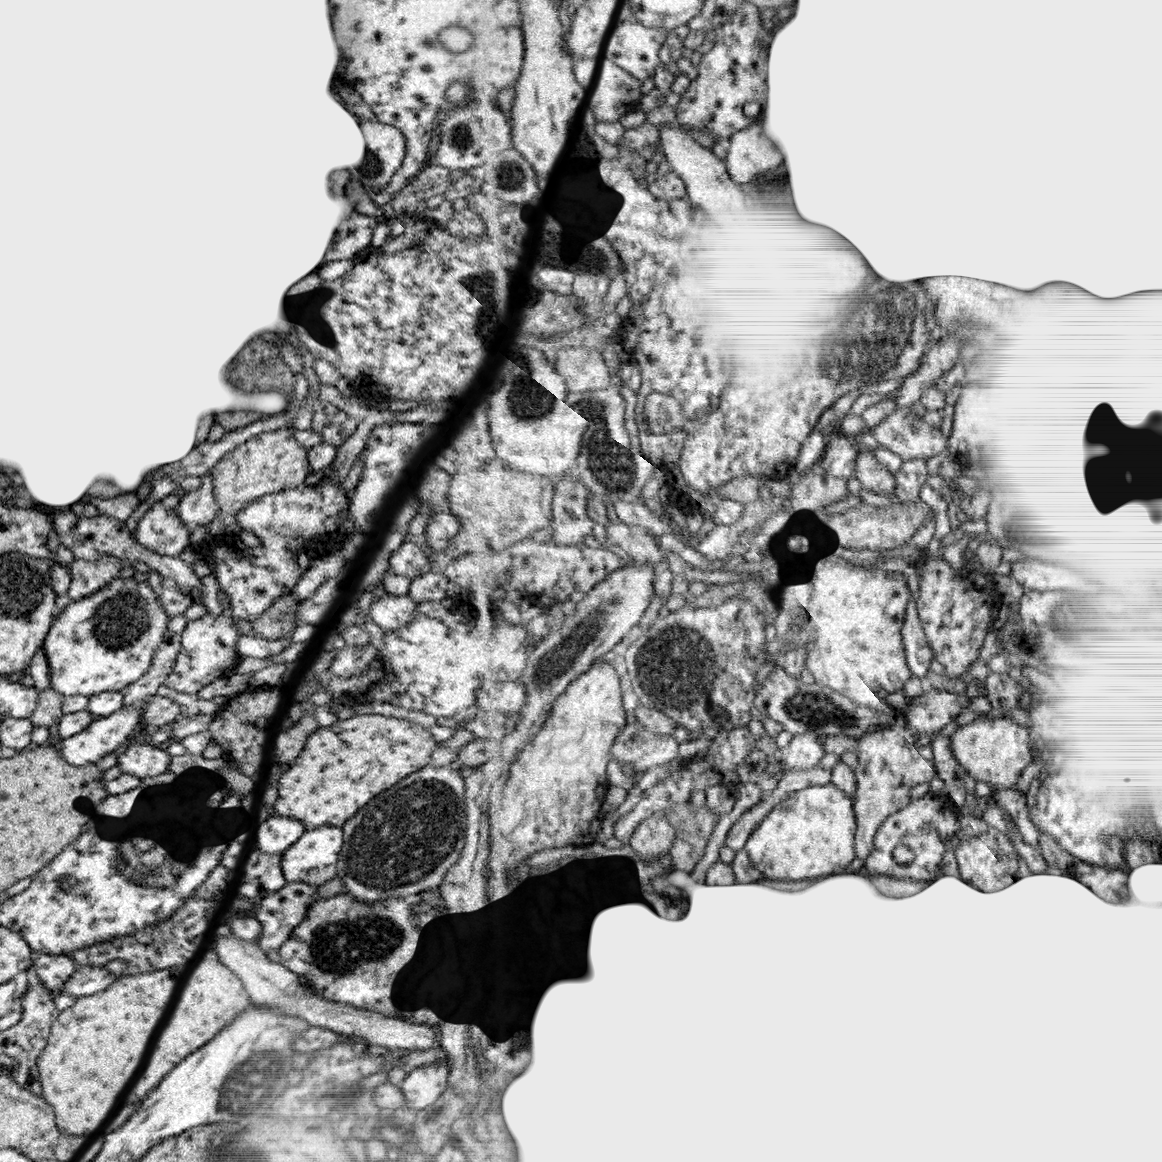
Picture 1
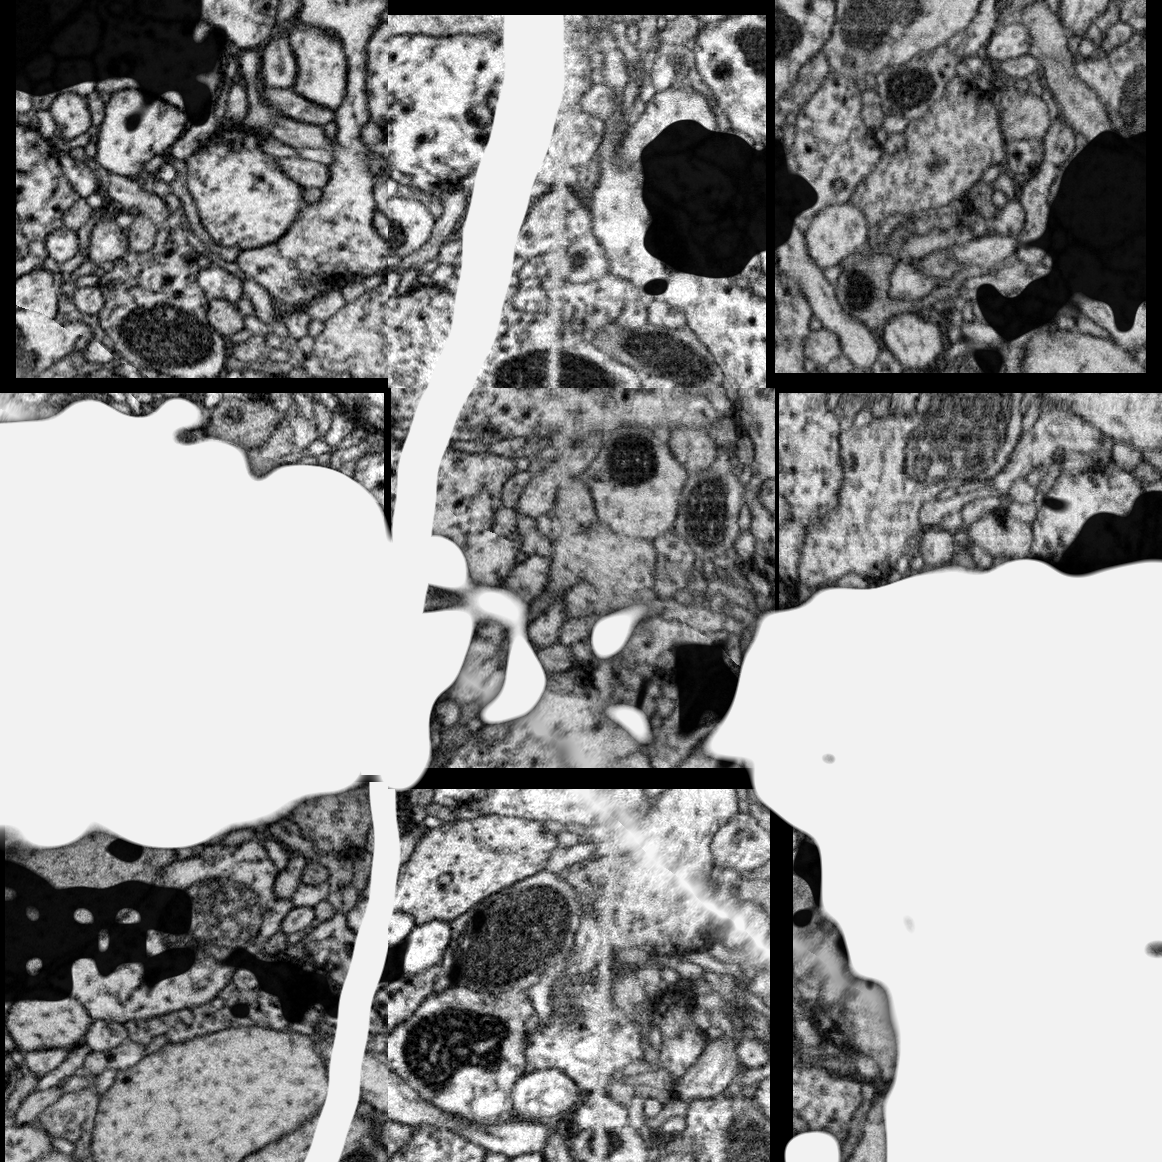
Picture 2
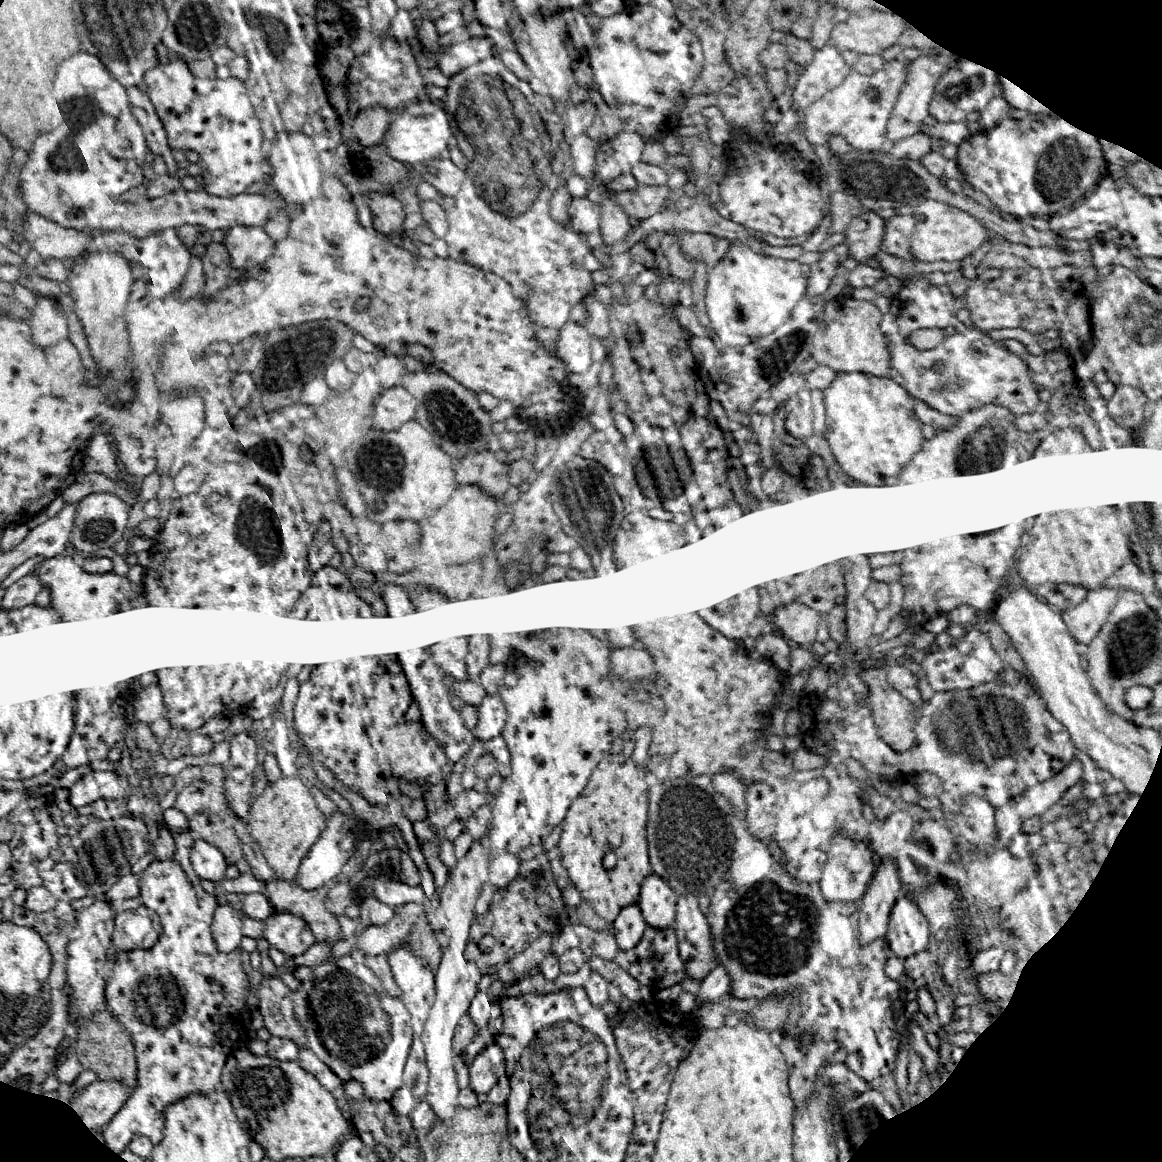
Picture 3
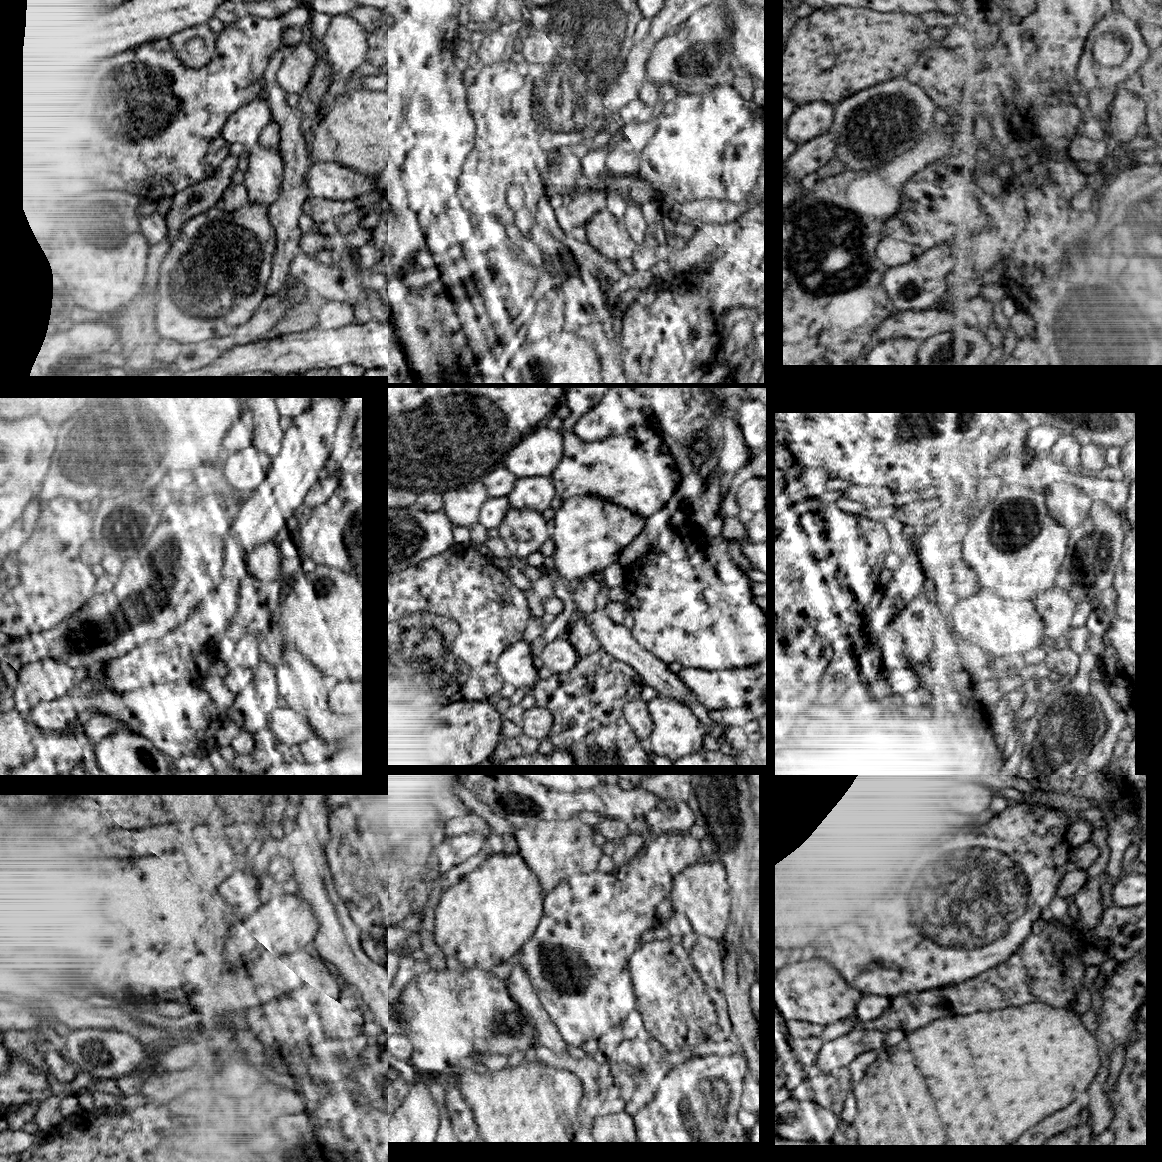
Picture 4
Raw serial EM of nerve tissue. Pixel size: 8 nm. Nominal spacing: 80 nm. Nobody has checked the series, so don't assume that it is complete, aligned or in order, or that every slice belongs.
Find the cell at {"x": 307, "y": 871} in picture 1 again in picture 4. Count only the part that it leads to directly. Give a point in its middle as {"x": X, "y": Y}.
{"x": 806, "y": 122}

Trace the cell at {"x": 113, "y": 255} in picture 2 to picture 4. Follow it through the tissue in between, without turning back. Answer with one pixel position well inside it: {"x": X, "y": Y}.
{"x": 558, "y": 657}

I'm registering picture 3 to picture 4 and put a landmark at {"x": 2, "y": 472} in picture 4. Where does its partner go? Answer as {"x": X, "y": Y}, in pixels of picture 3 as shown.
{"x": 96, "y": 117}

